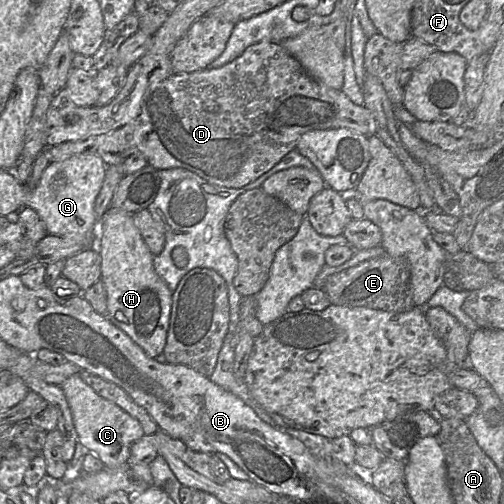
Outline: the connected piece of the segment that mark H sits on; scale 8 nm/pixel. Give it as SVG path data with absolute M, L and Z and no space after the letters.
M112 207L105 211L98 221L97 250L101 256L100 279L107 293L107 318L139 345L148 357L156 358L163 353L166 345L173 293L156 273L153 265L154 255L135 226L131 213Z

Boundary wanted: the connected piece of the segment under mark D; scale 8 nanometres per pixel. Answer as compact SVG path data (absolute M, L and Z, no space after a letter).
M259 42L247 47L239 57L219 68L206 68L192 73L172 74L166 79L152 84L142 97L139 114L126 125L102 135L89 137L85 140L63 142L56 146L46 147L45 150L51 162L63 161L75 155L95 154L101 157L106 165L122 164L127 157L135 152L140 152L146 157L148 165L151 165L158 170L183 168L197 174L199 177L214 185L226 188L242 188L269 171L285 155L296 149L297 142L304 133L311 130L337 128L347 128L358 134L369 137L376 134L376 121L370 110L364 105L354 104L341 89L337 90L326 87L312 78L304 70L300 62L290 55L280 43Z

